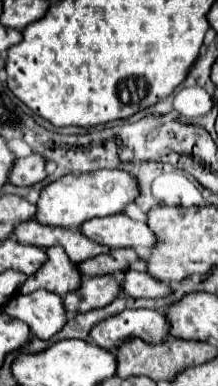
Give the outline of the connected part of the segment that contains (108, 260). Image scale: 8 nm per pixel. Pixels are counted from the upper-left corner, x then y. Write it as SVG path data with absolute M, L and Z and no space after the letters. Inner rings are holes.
M111 249L109 253L91 257L79 265L75 265L79 269L81 275L85 277L95 277L95 275L107 275L107 273L117 273L117 271L125 271L127 265L131 261L137 261L137 253L133 249Z

